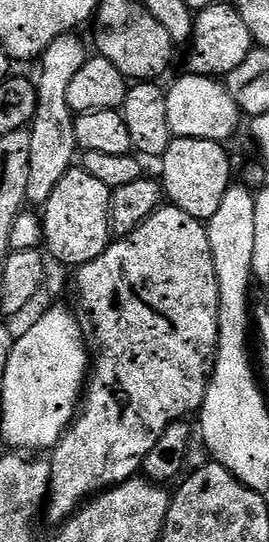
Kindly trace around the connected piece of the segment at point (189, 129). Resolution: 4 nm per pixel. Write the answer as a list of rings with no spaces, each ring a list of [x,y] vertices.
[[[183,75],[166,88],[166,114],[170,117],[173,137],[228,142],[240,128],[242,113],[236,100],[228,92],[227,83],[210,76]]]

